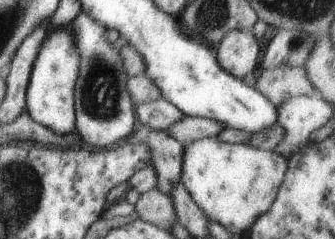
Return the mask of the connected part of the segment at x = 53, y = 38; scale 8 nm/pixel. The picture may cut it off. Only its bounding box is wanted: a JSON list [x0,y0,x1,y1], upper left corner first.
[26,27,79,135]

